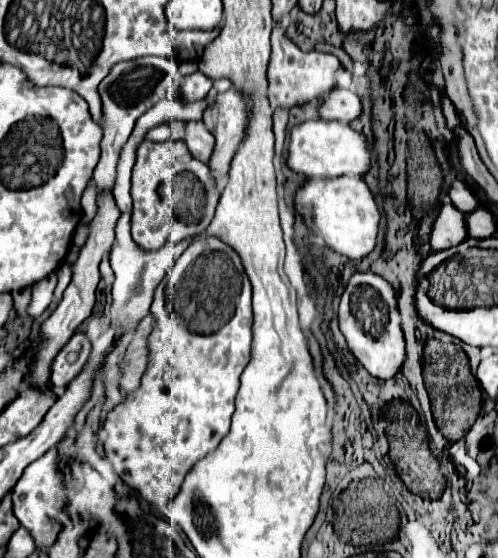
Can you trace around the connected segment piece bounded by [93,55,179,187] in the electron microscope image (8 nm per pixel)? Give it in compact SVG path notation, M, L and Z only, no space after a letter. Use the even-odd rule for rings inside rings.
M147 55L147 57L133 59L133 61L117 63L111 69L111 73L103 79L103 83L99 85L99 95L103 101L103 119L101 119L103 141L101 141L101 159L93 171L93 179L95 179L97 187L107 187L107 183L115 185L115 169L117 169L119 151L121 151L123 143L129 139L129 135L135 127L135 121L147 109L151 109L157 101L161 101L165 97L167 91L161 85L161 83L167 83L165 79L169 79L169 83L177 83L179 63L169 57Z

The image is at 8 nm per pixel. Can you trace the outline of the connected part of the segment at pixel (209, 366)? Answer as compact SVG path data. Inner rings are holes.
M197 237L177 259L175 267L167 271L165 283L163 301L159 287L149 309L153 315L153 331L147 339L149 361L141 385L115 407L115 421L103 421L107 433L103 443L105 457L119 477L151 505L173 499L191 465L203 459L207 451L213 451L227 435L235 411L239 377L251 355L251 283L247 283L243 265L231 247L215 237Z

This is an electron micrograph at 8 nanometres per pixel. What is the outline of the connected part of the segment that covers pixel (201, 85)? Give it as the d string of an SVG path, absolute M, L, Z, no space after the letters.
M201 71L197 73L191 73L191 75L185 75L181 77L179 81L179 97L183 101L201 101L207 97L209 89L211 89L211 79L207 79Z

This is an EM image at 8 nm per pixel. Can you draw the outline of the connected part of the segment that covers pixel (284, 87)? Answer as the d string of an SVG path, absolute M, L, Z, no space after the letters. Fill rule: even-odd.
M273 23L271 45L273 45L271 67L267 71L267 77L269 77L269 83L271 83L271 109L277 109L277 107L291 109L291 107L301 105L305 101L323 99L323 95L327 95L327 91L331 91L335 87L335 73L343 69L335 55L319 53L319 51L303 53L285 35L285 27L281 23Z

